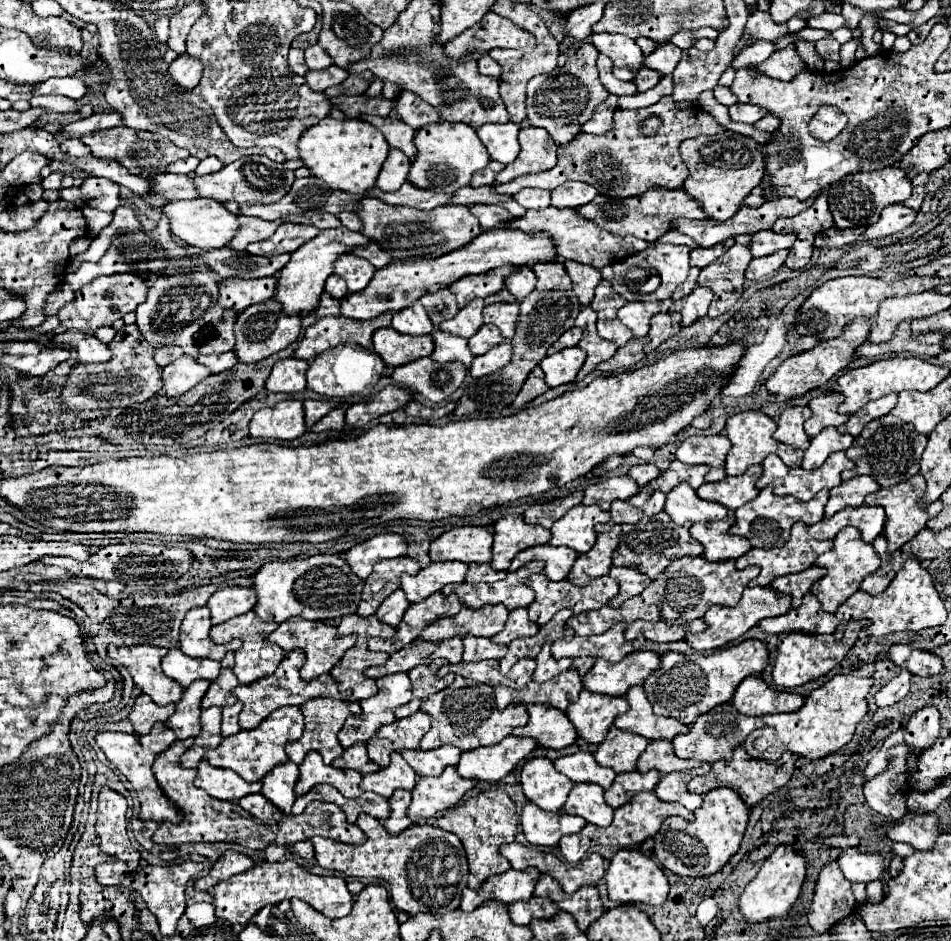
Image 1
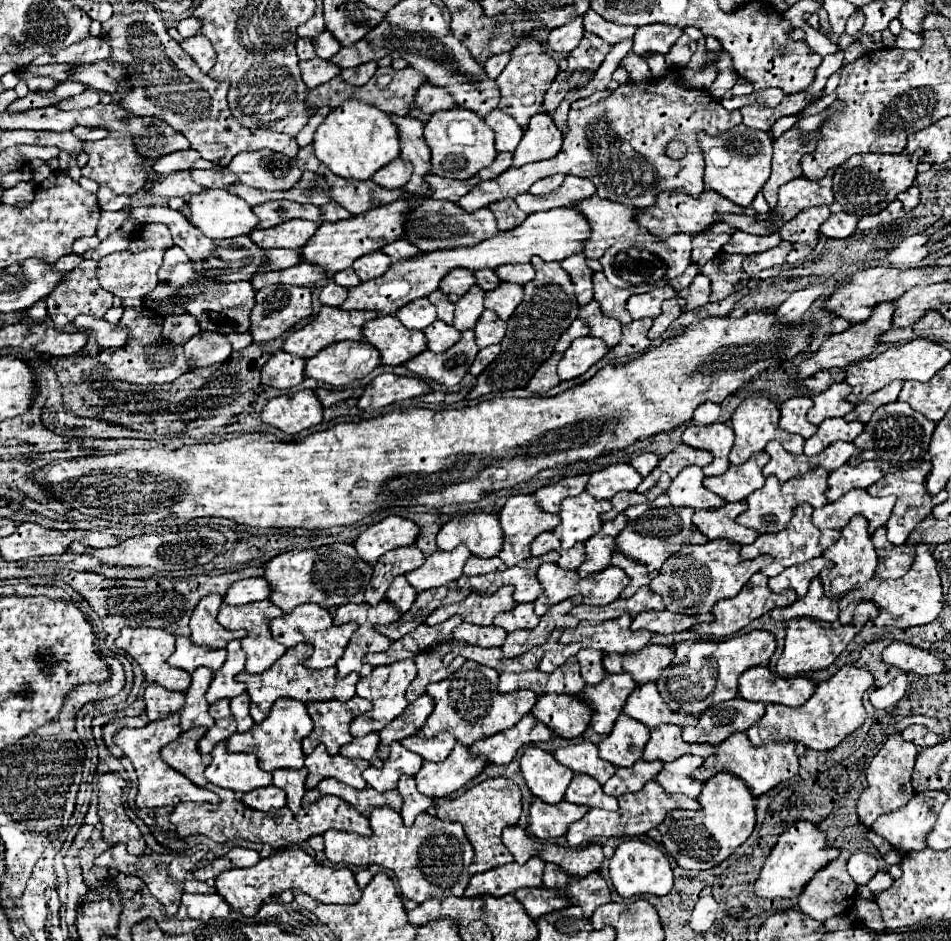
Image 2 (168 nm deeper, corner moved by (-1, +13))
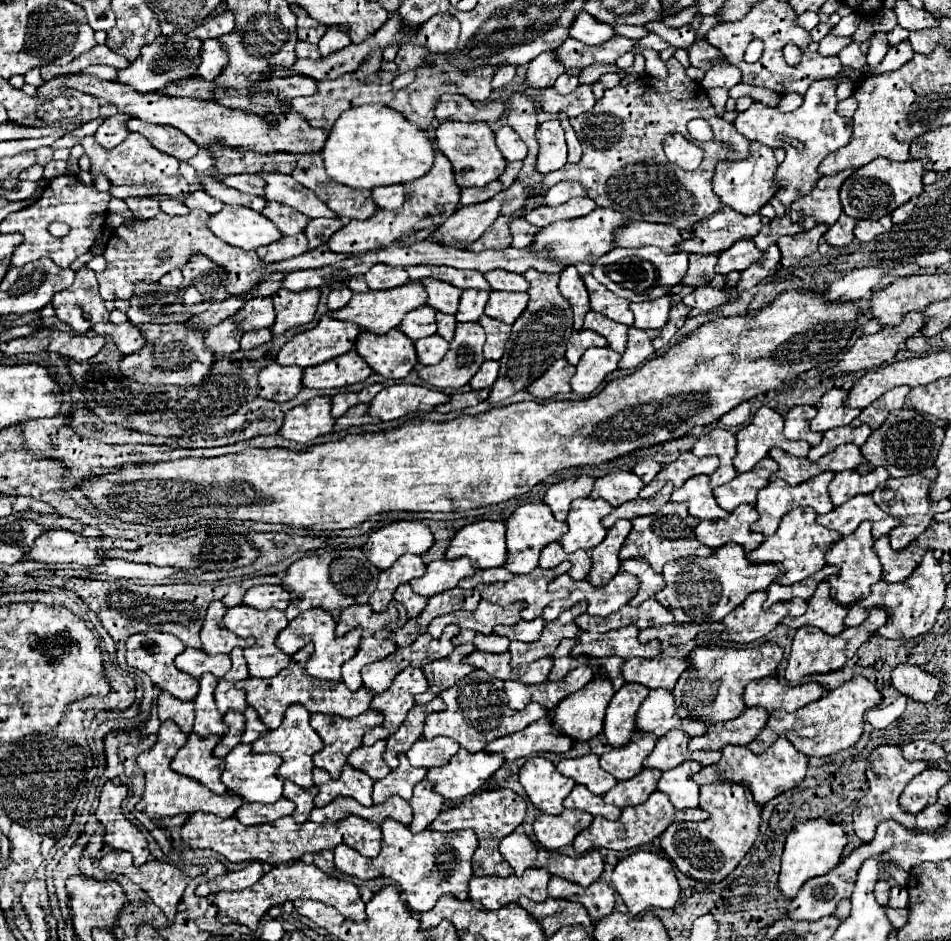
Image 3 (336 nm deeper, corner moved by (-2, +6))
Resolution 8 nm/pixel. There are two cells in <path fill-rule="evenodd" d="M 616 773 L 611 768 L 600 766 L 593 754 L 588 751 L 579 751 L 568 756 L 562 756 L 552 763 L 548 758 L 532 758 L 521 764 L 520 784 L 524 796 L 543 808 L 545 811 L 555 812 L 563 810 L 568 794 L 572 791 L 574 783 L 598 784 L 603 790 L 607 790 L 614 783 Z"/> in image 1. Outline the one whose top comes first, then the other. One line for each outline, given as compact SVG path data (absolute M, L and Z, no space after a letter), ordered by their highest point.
M588 751L562 756L553 764L555 770L567 776L572 783L598 784L603 790L610 788L617 776L611 768L600 766Z
M532 758L521 764L520 784L524 796L543 808L555 812L563 810L574 783L567 776L557 772L548 758Z

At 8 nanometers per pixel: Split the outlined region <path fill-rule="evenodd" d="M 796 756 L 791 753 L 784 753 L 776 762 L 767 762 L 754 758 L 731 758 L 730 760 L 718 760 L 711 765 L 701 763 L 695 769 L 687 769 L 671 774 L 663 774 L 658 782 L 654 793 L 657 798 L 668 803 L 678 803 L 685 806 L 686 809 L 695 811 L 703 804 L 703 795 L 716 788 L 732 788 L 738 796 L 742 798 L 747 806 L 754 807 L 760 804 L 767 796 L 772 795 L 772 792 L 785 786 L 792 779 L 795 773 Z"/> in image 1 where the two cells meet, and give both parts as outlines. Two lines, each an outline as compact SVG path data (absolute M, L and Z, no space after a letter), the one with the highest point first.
M786 752L776 762L767 762L767 760L751 757L742 760L738 756L727 761L718 760L711 764L710 772L702 776L697 775L688 782L688 791L703 796L716 788L732 788L745 804L751 808L756 804L760 804L763 799L772 795L772 792L782 788L792 779L793 773L795 773L795 759L794 754Z
M701 763L695 769L687 769L671 774L663 774L658 782L654 793L657 798L668 803L678 803L686 809L695 811L703 804L703 796L693 794L688 791L688 782L695 776L702 776L710 772L711 765Z

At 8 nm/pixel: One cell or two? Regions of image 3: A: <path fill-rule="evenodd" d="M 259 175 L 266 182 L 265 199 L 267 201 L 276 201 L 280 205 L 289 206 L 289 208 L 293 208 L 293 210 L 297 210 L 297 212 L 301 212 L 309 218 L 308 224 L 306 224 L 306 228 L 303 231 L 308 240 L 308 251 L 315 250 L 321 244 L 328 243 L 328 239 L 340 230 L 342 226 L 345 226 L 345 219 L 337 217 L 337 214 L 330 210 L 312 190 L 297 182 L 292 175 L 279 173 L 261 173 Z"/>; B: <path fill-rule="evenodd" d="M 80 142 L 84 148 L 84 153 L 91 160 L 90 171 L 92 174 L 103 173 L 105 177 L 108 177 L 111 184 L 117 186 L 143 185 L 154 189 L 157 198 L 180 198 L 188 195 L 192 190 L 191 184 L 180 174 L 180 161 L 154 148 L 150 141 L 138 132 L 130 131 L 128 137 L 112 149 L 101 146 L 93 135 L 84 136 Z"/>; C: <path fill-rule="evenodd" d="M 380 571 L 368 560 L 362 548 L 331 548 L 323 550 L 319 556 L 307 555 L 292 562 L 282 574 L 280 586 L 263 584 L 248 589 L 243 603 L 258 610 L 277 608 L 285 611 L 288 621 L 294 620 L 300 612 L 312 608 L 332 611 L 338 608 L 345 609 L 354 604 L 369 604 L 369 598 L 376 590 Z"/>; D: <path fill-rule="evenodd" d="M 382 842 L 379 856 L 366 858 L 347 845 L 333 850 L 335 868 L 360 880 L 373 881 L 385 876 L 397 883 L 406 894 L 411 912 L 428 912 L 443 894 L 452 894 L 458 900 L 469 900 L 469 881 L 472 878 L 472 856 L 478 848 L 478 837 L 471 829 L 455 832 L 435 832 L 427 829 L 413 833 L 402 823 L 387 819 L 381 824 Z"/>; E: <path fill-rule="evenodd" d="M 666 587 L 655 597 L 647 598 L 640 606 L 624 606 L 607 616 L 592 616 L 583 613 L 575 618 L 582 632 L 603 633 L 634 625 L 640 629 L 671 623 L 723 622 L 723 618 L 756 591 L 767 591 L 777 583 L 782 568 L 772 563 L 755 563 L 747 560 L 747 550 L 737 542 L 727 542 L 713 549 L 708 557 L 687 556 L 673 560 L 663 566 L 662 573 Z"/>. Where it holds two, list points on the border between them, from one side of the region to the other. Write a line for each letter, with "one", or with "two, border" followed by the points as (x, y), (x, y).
A: two, border (337, 217), (313, 217), (309, 219)
B: one
C: two, border (280, 585), (290, 595), (290, 603), (285, 610)
D: one
E: two, border (654, 598), (672, 614), (675, 622)

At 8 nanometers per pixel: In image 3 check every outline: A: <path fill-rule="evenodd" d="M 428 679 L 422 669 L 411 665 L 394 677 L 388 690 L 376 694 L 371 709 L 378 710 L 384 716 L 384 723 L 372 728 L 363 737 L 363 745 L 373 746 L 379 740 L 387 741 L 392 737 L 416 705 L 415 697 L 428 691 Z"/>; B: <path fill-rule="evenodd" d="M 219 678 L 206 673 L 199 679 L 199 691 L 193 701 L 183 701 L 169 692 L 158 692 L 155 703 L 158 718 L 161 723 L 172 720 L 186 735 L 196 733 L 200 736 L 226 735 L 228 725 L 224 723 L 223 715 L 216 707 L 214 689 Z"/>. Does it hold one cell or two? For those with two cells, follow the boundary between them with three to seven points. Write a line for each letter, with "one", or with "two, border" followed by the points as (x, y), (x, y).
A: one
B: two, border (193, 701), (194, 717), (193, 732)

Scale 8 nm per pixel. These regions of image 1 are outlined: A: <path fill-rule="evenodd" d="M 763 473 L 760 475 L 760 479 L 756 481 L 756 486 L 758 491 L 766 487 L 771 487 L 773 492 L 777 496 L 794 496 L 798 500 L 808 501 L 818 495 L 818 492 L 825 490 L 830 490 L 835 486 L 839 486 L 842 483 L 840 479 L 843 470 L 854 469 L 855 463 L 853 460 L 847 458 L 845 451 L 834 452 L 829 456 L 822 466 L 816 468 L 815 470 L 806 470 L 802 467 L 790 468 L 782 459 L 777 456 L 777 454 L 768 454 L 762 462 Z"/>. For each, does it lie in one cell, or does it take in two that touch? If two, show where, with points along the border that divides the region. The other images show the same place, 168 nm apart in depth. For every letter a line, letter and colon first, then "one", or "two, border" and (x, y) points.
A: one

